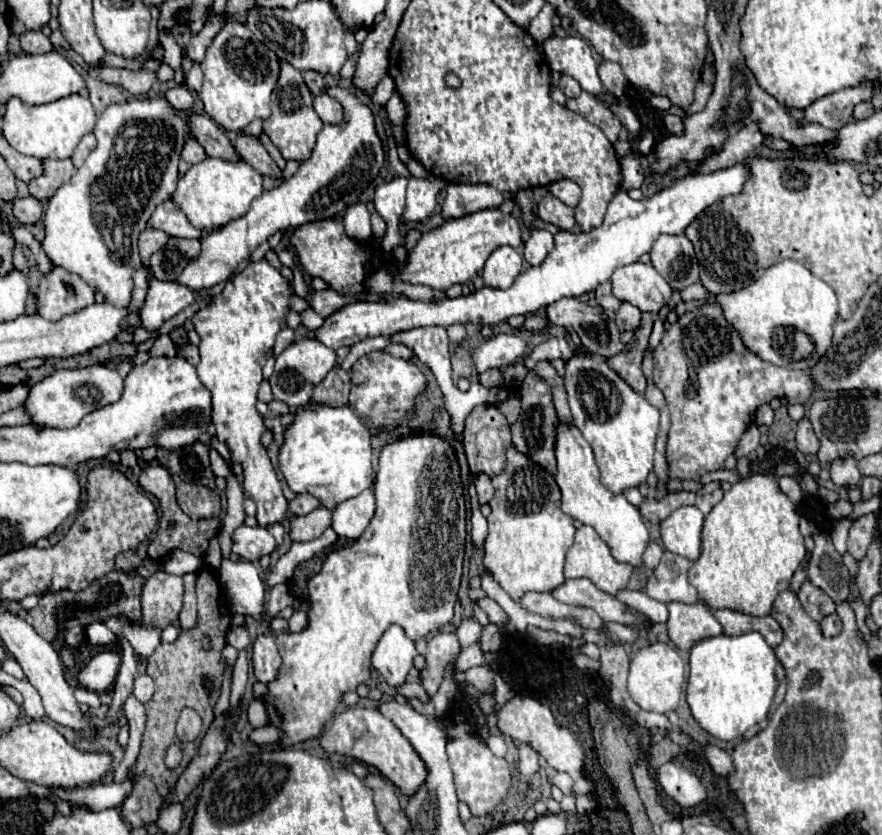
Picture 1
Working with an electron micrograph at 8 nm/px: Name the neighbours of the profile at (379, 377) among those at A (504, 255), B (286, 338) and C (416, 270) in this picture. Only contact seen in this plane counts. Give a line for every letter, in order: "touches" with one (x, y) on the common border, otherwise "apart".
A: apart
B: apart
C: apart

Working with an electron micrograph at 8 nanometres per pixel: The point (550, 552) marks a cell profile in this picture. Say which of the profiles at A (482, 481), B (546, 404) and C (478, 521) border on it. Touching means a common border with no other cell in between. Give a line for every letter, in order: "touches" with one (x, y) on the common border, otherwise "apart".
A: touches (494, 490)
B: touches (532, 459)
C: touches (487, 534)

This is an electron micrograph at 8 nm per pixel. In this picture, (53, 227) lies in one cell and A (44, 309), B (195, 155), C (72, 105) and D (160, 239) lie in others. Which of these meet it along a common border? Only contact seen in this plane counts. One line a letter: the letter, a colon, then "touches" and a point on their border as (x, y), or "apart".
A: touches (81, 277)
B: touches (180, 155)
C: touches (95, 124)
D: touches (137, 244)

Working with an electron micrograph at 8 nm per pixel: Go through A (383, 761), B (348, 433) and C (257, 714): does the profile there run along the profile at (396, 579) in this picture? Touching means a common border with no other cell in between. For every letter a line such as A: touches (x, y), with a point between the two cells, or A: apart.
A: touches (327, 724)
B: touches (374, 479)
C: touches (266, 711)

